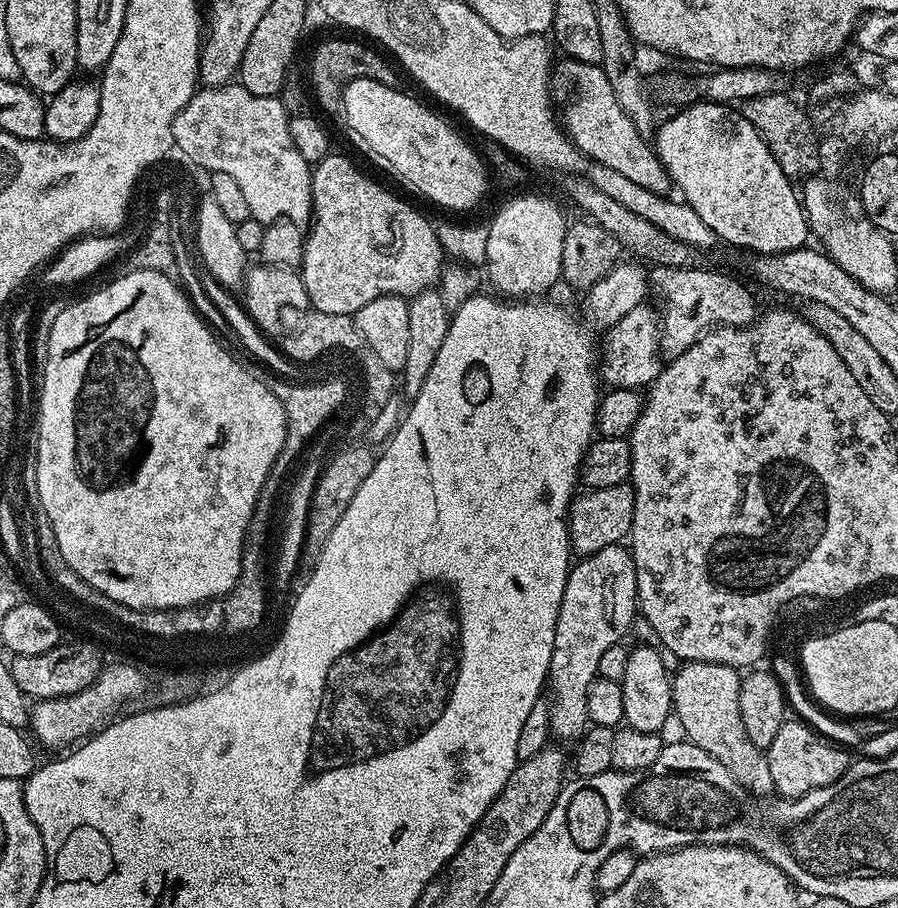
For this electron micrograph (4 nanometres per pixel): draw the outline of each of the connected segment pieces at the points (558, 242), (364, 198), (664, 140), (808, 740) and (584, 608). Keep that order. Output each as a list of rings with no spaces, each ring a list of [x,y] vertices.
[[[516,194],[511,197],[509,204],[500,208],[500,213],[493,218],[492,224],[487,225],[489,241],[486,242],[485,265],[486,280],[497,288],[495,291],[504,298],[540,298],[555,286],[556,280],[561,279],[560,267],[562,266],[562,242],[566,219],[560,213],[560,208],[552,200],[544,196],[526,196]]]
[[[329,154],[312,168],[312,219],[304,237],[304,257],[298,271],[306,286],[309,305],[315,311],[355,317],[366,302],[383,296],[411,298],[429,291],[439,281],[446,255],[436,237],[434,224],[416,208],[375,184],[344,156]]]
[[[697,102],[681,107],[668,121],[661,123],[654,133],[654,151],[660,165],[664,167],[668,177],[672,180],[673,185],[677,189],[684,191],[682,196],[683,203],[688,204],[698,214],[698,218],[702,218],[702,222],[706,222],[706,226],[710,226],[710,230],[714,230],[714,234],[724,243],[733,244],[736,248],[746,248],[750,254],[778,254],[786,250],[794,250],[795,248],[805,247],[810,240],[810,229],[808,227],[808,218],[804,215],[804,205],[801,197],[794,189],[793,181],[789,180],[786,174],[782,172],[782,167],[775,161],[774,154],[767,148],[766,142],[760,136],[758,130],[754,128],[746,120],[743,114],[732,106],[722,104],[709,104],[707,102]]]
[[[785,719],[782,730],[778,730],[774,742],[770,742],[766,750],[776,792],[781,797],[791,798],[810,794],[810,790],[818,790],[822,786],[830,786],[848,769],[850,757],[844,752],[847,751],[843,747],[826,740],[803,720]]]
[[[611,544],[594,554],[577,559],[569,567],[566,590],[562,594],[562,606],[558,610],[558,622],[554,630],[554,650],[550,654],[550,666],[546,681],[547,691],[552,691],[548,700],[550,722],[548,731],[560,740],[575,742],[589,727],[588,691],[598,679],[598,662],[610,646],[621,643],[624,635],[632,628],[632,619],[637,619],[638,601],[636,599],[636,571],[632,553],[620,544]]]

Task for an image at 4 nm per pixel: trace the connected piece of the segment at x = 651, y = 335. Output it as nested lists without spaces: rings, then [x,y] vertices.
[[[647,303],[634,306],[626,318],[603,333],[602,351],[598,356],[598,376],[609,389],[635,388],[647,389],[655,382],[662,367],[662,349],[660,346],[661,325],[658,323],[658,312],[648,308]]]

